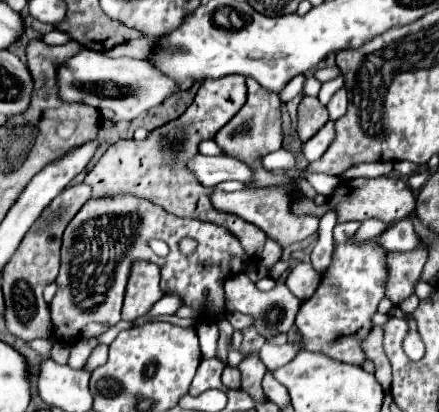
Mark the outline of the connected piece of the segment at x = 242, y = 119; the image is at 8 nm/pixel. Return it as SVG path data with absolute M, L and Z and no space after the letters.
M247 78L247 102L245 106L215 134L215 142L221 148L225 156L237 158L241 162L247 162L251 170L255 170L255 182L251 182L251 188L267 188L267 186L279 186L287 184L287 176L277 176L269 170L263 168L261 158L267 156L269 152L275 152L283 144L283 130L281 130L281 102L277 94L271 94L269 90L263 90L259 82L253 78Z

